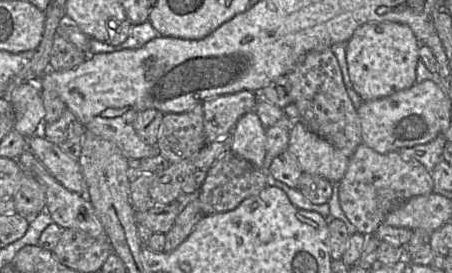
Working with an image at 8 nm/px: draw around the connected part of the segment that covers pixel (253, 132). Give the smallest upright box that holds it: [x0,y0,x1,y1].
[230,111,267,170]

